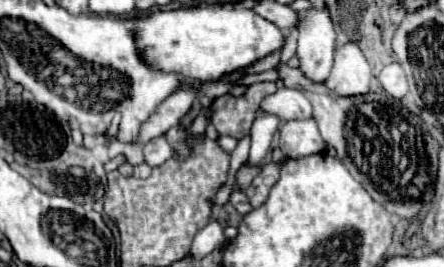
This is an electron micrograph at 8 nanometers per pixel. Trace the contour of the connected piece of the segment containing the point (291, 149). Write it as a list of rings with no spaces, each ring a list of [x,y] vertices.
[[[314,118],[288,120],[280,132],[280,150],[284,158],[302,158],[324,150],[324,140]]]

